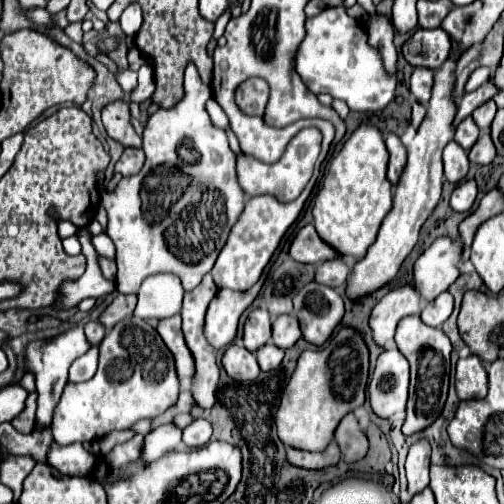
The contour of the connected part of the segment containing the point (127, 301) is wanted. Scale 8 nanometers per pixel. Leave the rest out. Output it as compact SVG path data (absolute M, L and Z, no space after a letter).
M117 295L107 305L107 309L99 315L99 323L105 327L105 331L113 329L113 325L119 323L119 319L125 319L125 317L133 315L135 303L137 303L137 297L135 295Z

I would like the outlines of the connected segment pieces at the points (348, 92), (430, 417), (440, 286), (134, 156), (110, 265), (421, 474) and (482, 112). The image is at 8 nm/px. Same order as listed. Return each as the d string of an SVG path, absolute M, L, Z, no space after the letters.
M325 7L319 15L307 17L305 33L305 39L295 53L295 71L313 93L329 93L331 97L345 101L351 111L381 111L387 107L395 95L397 81L385 73L379 51L367 43L365 27L357 19L349 17L345 7Z
M409 315L399 321L395 343L399 351L411 363L411 387L409 387L409 403L407 403L407 419L403 425L403 433L411 435L425 427L429 427L441 413L447 387L449 387L449 357L451 357L451 341L441 329L427 327L419 315Z
M439 237L435 239L415 261L413 283L419 293L433 301L439 293L447 291L451 283L461 275L459 263L463 259L463 243L461 239Z
M125 149L121 159L117 161L117 171L121 175L135 175L141 167L143 167L143 161L145 161L145 155L143 155L143 149Z
M99 255L99 267L101 267L101 273L103 273L107 279L115 281L115 271L117 271L117 267L115 267L115 261L113 261L113 259L107 259L107 257L101 257L101 255Z
M419 439L409 447L405 471L411 495L429 485L429 455L431 455L431 445L427 439Z
M489 99L487 103L483 103L481 107L477 107L473 111L473 121L481 127L481 129L489 129L491 127L491 121L495 117L495 111L497 111L497 105L493 99Z

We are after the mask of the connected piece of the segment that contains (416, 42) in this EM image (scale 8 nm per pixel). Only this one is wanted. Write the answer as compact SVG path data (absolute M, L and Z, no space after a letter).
M417 29L403 45L403 57L413 67L439 69L451 53L451 39L443 29Z

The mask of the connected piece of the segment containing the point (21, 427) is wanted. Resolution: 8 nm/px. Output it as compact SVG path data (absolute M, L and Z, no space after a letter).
M29 393L25 409L11 421L13 427L19 433L31 433L33 431L33 427L35 427L35 403L37 403L37 395L35 393Z

